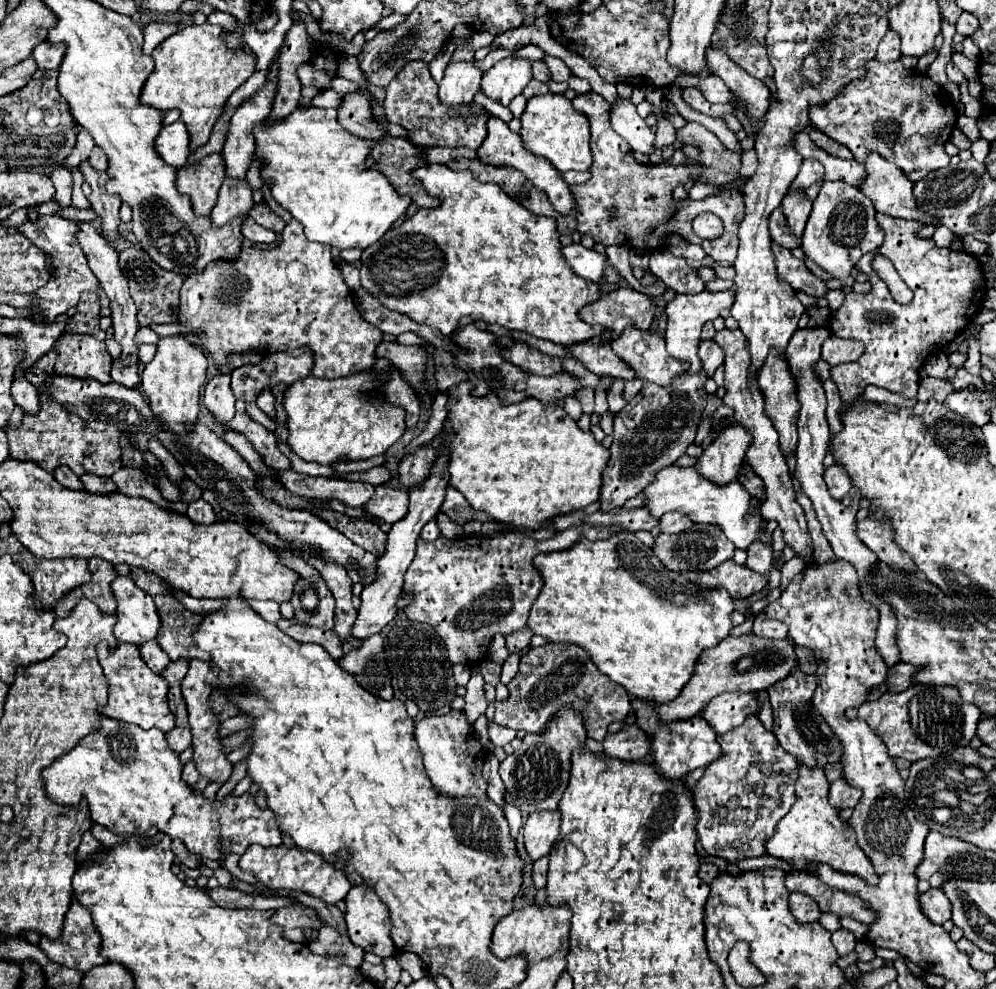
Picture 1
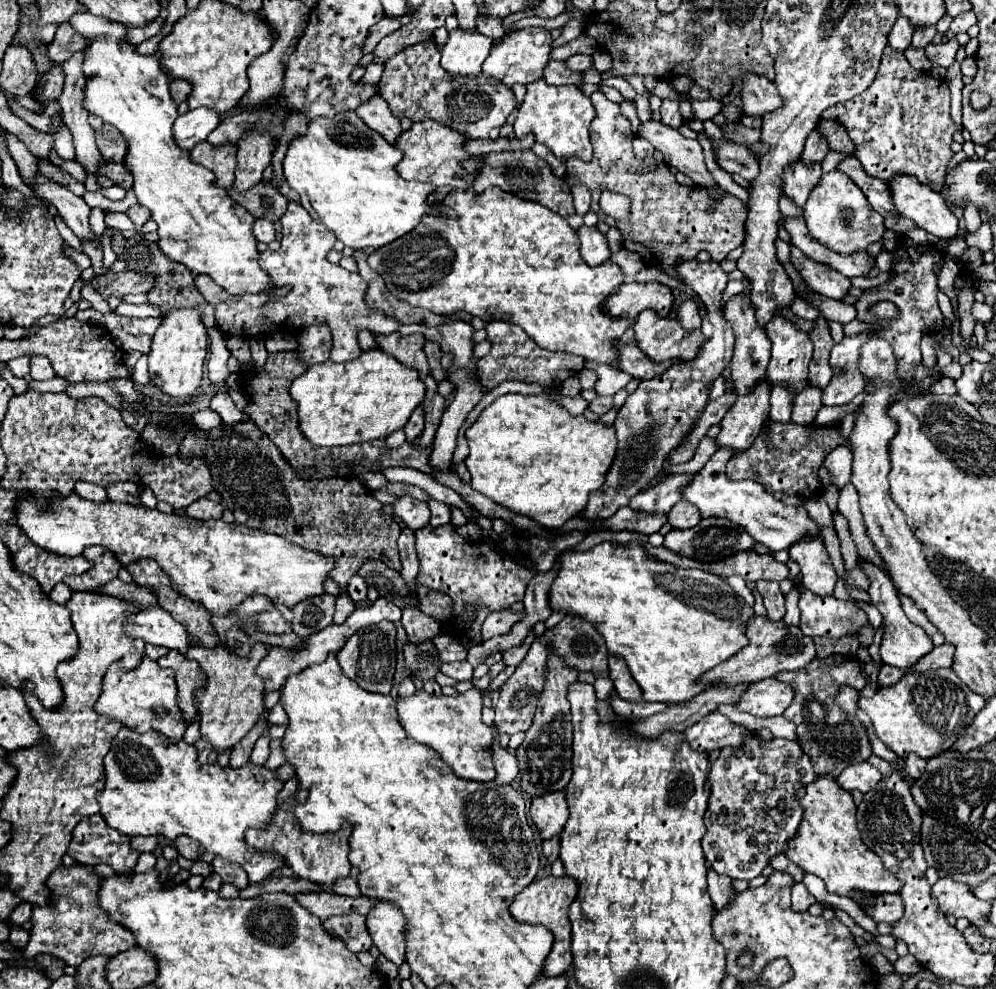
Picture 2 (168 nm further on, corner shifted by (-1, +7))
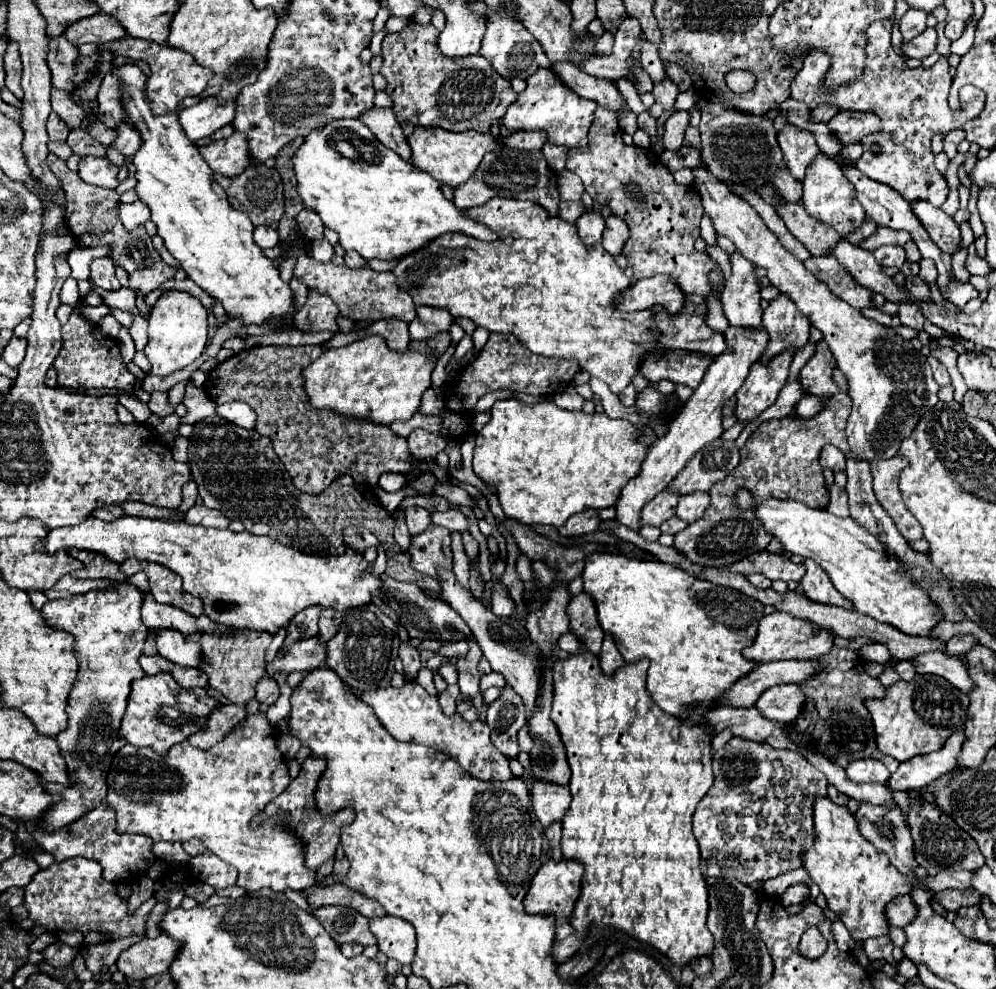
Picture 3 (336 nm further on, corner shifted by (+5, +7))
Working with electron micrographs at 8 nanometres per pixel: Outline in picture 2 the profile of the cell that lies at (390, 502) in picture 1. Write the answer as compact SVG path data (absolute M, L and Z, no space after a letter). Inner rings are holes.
M401 497L395 505L395 515L401 517L401 521L411 529L411 531L417 531L417 529L423 529L429 525L429 519L431 519L431 513L429 513L429 505L425 501L417 501L413 497Z

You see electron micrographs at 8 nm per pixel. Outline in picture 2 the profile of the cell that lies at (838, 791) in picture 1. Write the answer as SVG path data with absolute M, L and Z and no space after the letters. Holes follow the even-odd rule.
M857 763L857 765L849 765L847 769L843 769L843 773L837 777L839 787L843 787L845 791L861 791L867 793L871 791L879 781L883 779L883 775L879 773L877 767L873 767L871 763Z

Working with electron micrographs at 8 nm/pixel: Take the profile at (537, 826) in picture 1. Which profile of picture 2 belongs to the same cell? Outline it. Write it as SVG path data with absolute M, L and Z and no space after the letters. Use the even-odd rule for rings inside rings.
M555 791L555 793L543 795L543 797L533 797L529 813L531 813L537 829L541 831L543 839L559 835L569 817L565 791Z

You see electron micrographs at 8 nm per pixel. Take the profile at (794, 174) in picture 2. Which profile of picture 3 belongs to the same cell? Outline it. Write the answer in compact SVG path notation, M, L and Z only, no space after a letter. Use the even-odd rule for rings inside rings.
M787 125L785 129L779 131L777 141L783 151L783 161L789 169L789 173L797 181L803 181L807 167L821 153L815 143L815 137L809 131L797 129L795 125Z

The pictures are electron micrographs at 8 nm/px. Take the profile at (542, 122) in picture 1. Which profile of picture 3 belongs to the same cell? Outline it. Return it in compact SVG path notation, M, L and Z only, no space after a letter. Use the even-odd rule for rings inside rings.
M537 69L527 79L527 89L517 97L517 101L507 109L503 125L509 131L545 131L547 141L563 147L587 147L587 131L593 121L597 103L579 97L567 85L563 85L551 69Z

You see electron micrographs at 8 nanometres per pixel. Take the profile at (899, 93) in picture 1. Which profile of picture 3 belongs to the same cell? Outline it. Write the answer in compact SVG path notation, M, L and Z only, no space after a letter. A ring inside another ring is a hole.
M875 21L867 29L867 69L865 75L849 85L841 87L833 93L821 93L819 81L805 77L805 71L817 71L817 67L829 65L827 53L811 53L803 59L803 69L791 83L791 97L797 101L805 101L811 109L821 103L835 103L839 109L857 109L857 111L871 111L875 113L883 126L878 134L869 134L861 140L864 151L861 159L855 163L861 173L871 177L873 181L885 183L893 187L903 199L925 199L935 207L941 207L947 199L949 187L945 177L933 165L933 151L931 151L931 137L935 133L949 133L951 129L959 129L963 125L961 113L949 109L947 95L951 87L949 63L947 59L939 59L931 69L909 69L903 65L903 59L891 47L891 21ZM873 144L879 149L873 153Z

